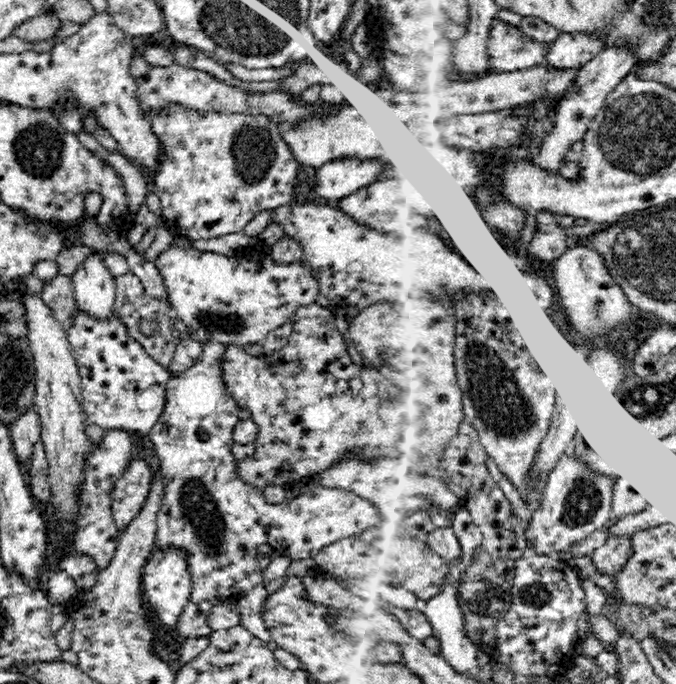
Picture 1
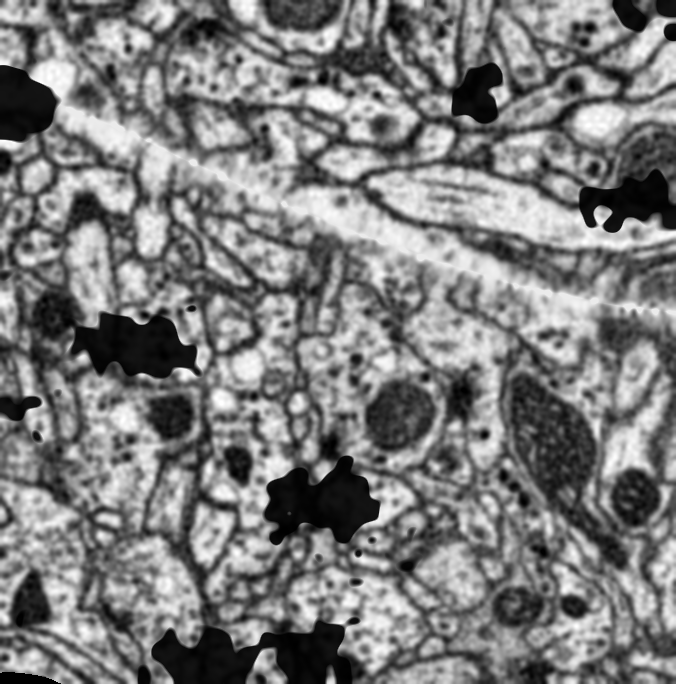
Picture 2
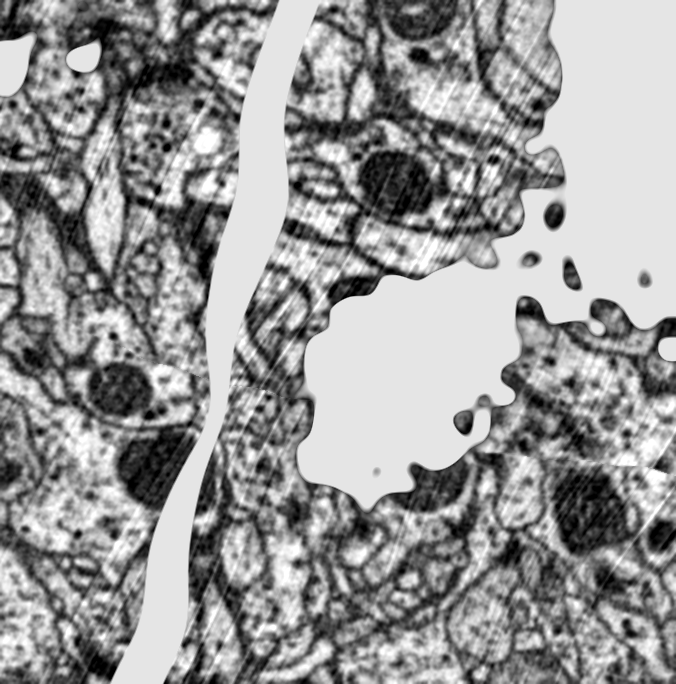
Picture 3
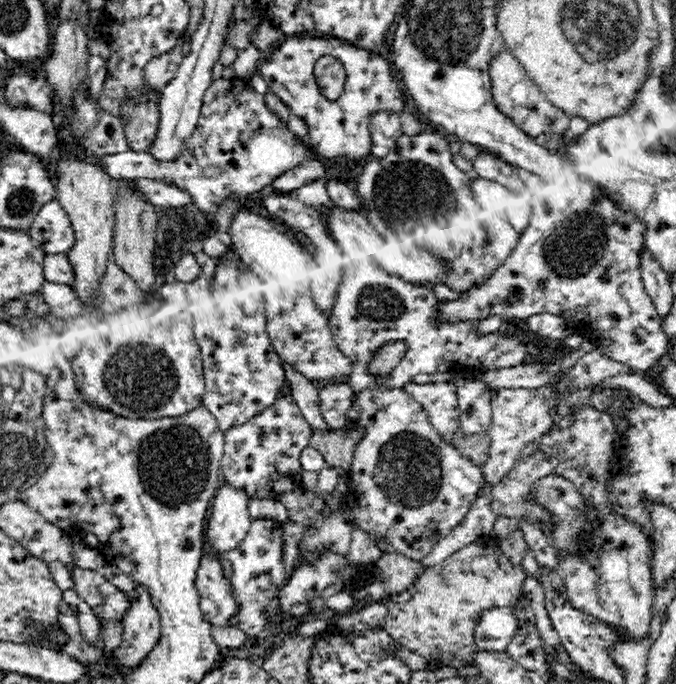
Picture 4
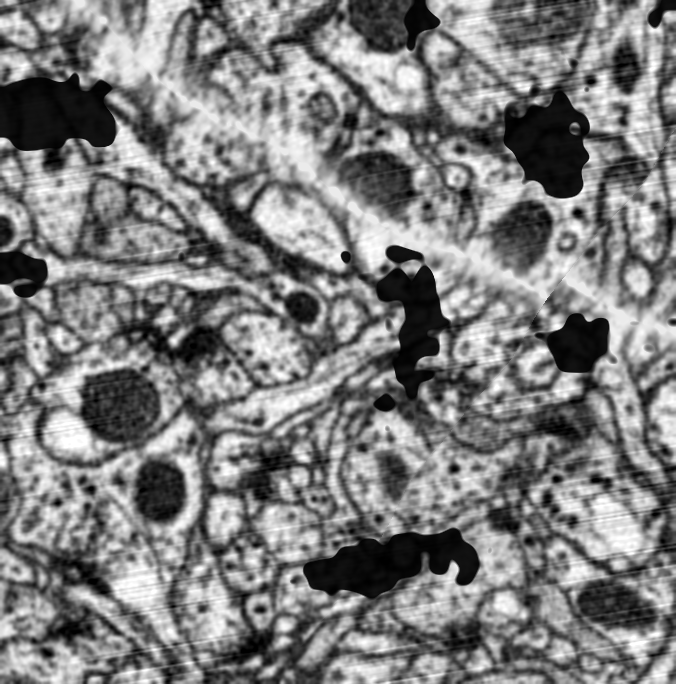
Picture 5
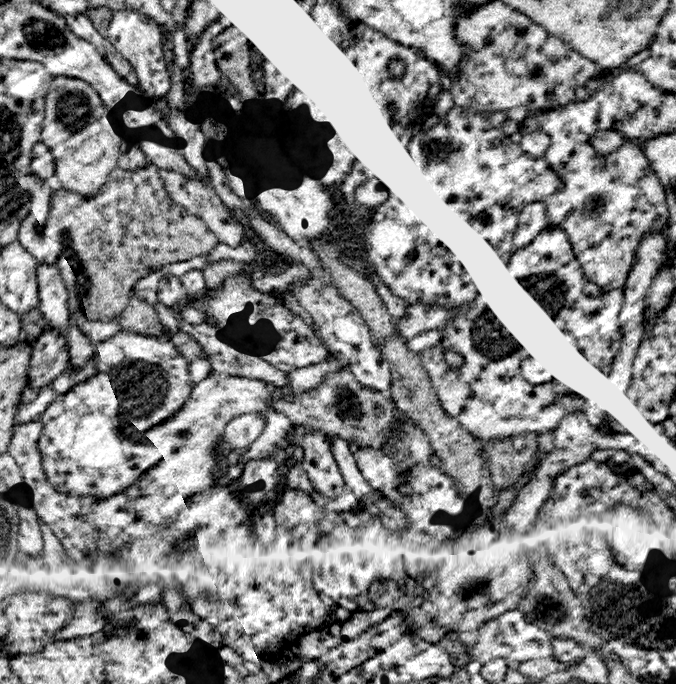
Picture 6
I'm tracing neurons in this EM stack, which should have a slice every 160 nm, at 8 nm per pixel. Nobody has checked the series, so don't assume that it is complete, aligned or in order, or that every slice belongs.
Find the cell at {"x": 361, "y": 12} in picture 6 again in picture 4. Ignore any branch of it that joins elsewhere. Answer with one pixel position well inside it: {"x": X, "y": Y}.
{"x": 444, "y": 45}

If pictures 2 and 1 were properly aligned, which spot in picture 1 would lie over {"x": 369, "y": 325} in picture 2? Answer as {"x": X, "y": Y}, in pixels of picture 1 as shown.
{"x": 316, "y": 344}

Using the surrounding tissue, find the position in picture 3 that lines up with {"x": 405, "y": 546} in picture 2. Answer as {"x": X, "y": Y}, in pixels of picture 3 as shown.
{"x": 443, "y": 603}

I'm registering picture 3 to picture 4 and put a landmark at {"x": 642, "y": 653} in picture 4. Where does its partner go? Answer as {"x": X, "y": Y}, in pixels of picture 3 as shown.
{"x": 658, "y": 630}

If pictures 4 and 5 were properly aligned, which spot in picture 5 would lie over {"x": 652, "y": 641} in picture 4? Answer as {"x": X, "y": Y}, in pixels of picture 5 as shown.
{"x": 664, "y": 607}

